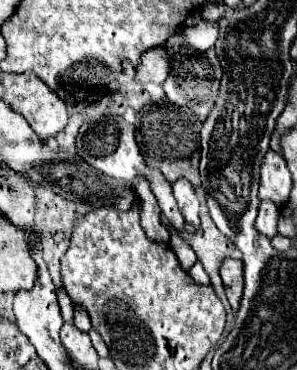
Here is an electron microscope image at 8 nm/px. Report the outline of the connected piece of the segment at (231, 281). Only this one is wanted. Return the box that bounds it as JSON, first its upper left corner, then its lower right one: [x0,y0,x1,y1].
[220,258,244,310]

